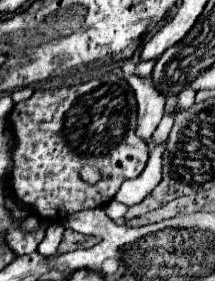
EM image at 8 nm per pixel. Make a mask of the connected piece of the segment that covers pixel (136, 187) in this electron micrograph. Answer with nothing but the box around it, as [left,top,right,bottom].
[114,144,164,206]

